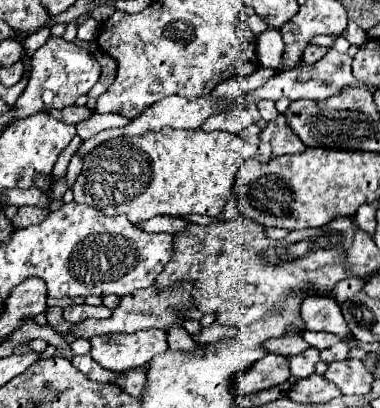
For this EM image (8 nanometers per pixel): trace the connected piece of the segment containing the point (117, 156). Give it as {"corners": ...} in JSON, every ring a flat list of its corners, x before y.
{"corners":[[162,128,160,132,148,132,144,136,134,136,134,138,118,138,118,140,100,144,84,158,84,170,72,188,74,202,88,204,104,212,106,216,124,214,134,224,140,224,160,214,220,216,224,212,228,198,232,196,238,168,250,158,270,160,272,158,270,144,260,142,252,146,252,144,246,144,240,136,230,132,172,130,172,128]]}

